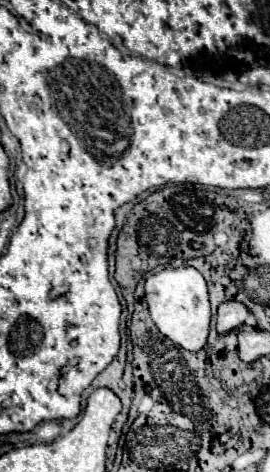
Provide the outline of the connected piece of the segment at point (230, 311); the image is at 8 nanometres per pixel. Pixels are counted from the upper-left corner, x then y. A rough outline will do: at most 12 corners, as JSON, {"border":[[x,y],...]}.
{"border":[[240,302],[218,308],[218,332],[244,324],[248,310]]}

